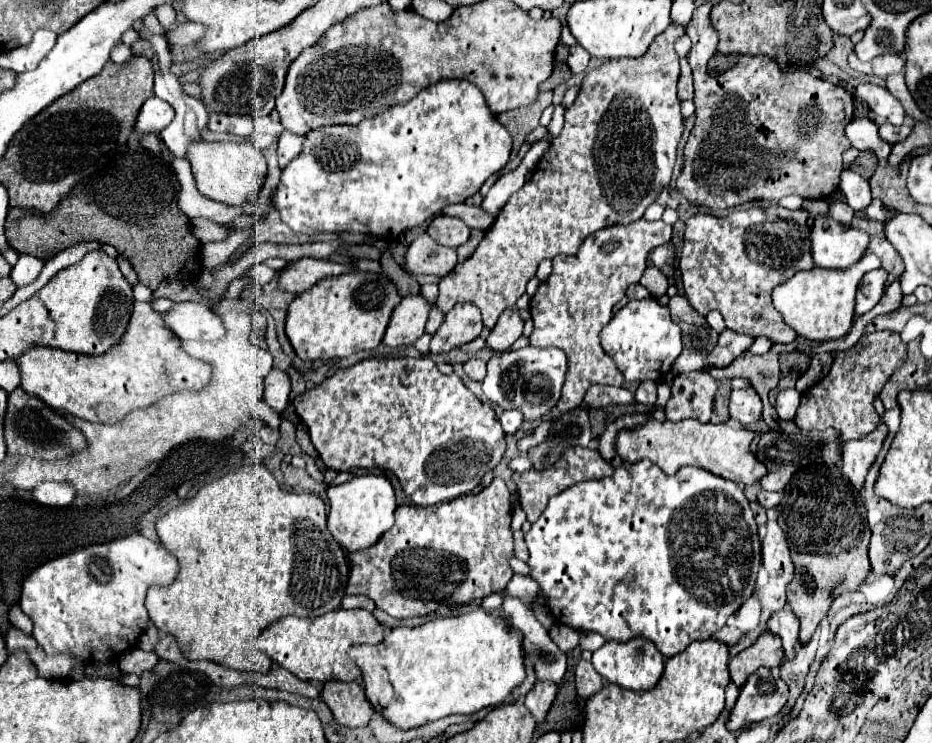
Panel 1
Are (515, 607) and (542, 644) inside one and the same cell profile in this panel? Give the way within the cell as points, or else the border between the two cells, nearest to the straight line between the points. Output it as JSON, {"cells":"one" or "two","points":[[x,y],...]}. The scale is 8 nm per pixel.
{"cells":"one","points":[[535,631]]}

